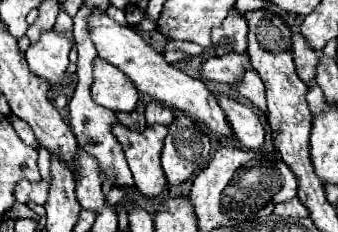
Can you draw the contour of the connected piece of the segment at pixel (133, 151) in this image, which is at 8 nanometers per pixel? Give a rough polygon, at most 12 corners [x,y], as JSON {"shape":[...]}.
{"shape":[[167,126],[111,132],[127,156],[137,190],[167,188],[159,164]]}

